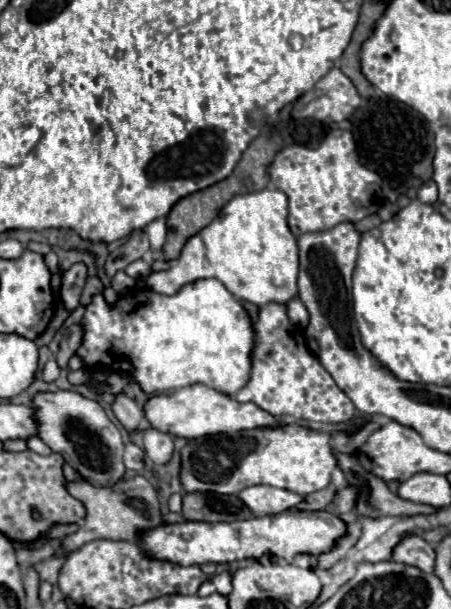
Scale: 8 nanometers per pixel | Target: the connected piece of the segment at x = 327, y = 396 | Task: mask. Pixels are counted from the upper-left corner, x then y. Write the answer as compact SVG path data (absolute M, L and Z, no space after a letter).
M271 302L271 304L259 306L259 318L253 324L253 332L255 332L255 346L251 352L251 374L249 374L249 382L235 396L239 402L255 402L257 406L261 406L263 410L267 410L269 414L277 418L289 416L289 420L305 420L305 424L315 424L315 422L343 424L357 414L357 408L353 406L353 402L337 388L331 374L307 350L305 334L297 324L289 320L285 304Z

